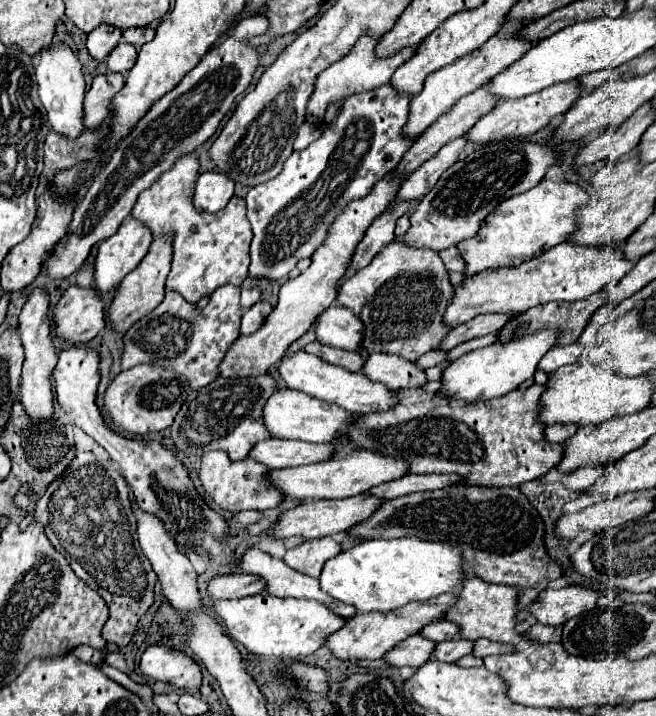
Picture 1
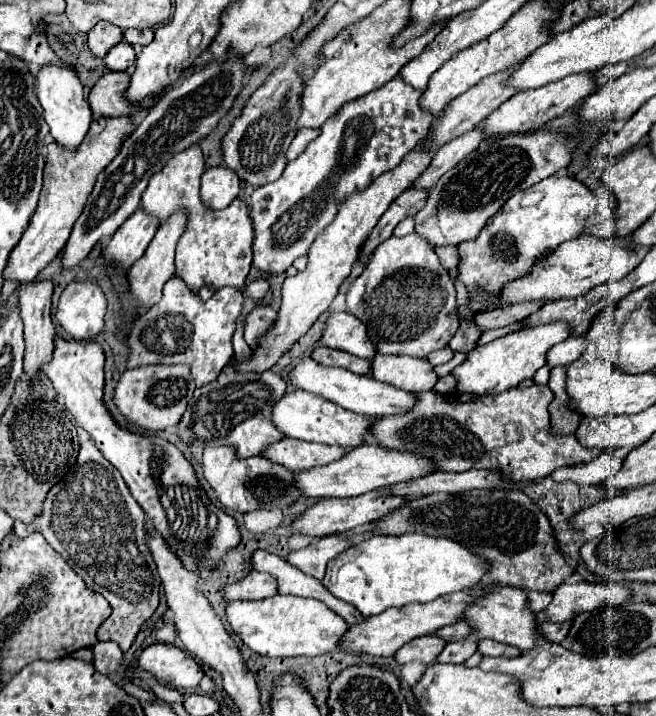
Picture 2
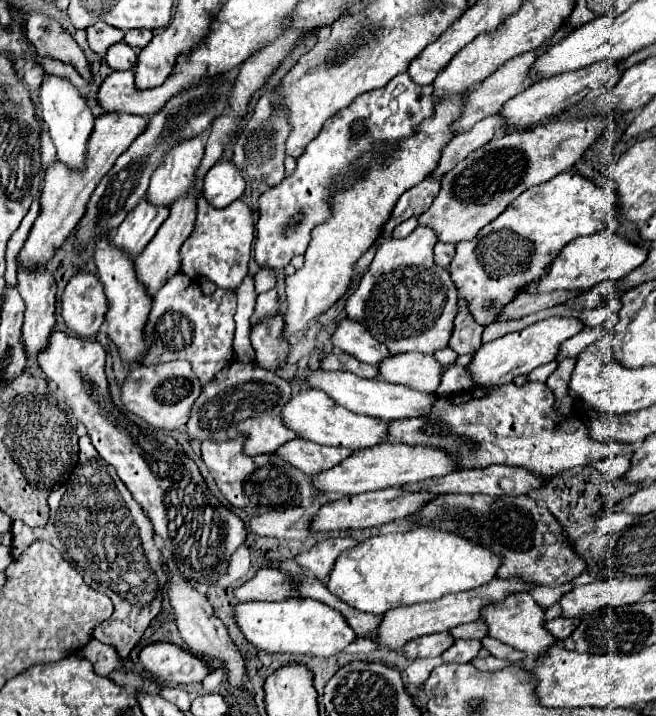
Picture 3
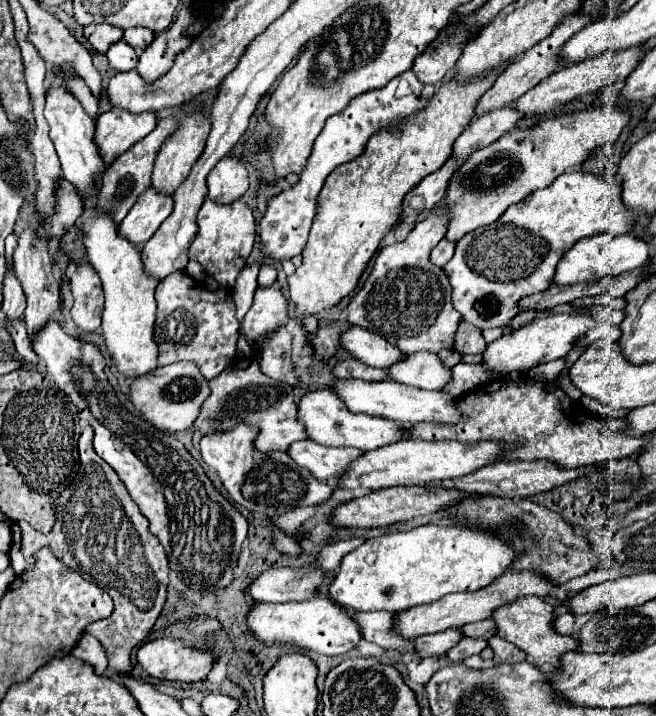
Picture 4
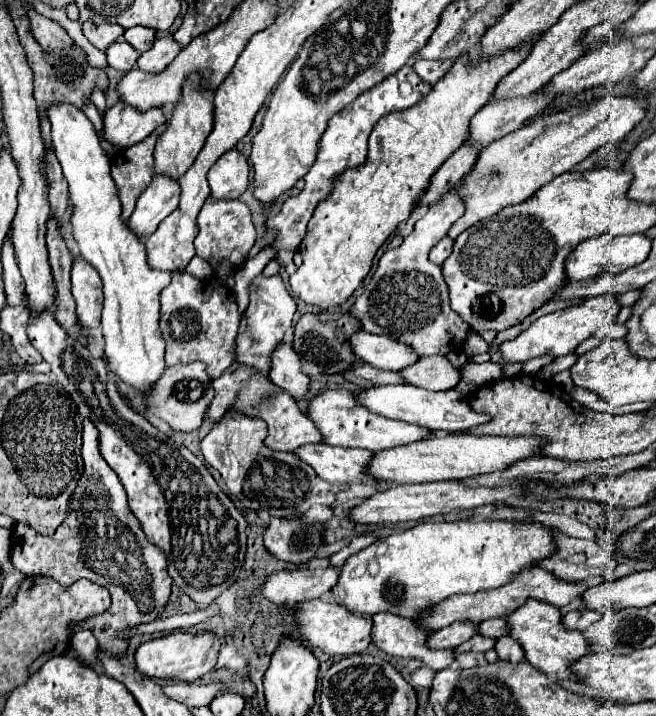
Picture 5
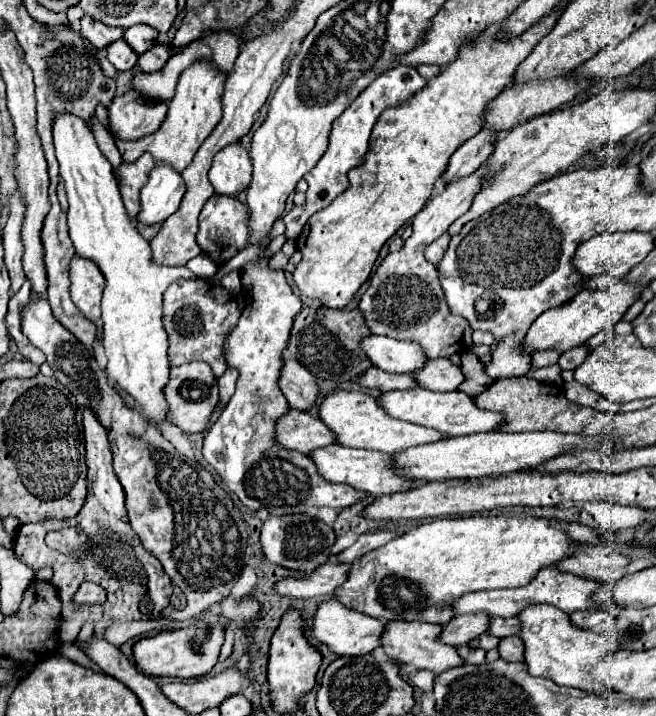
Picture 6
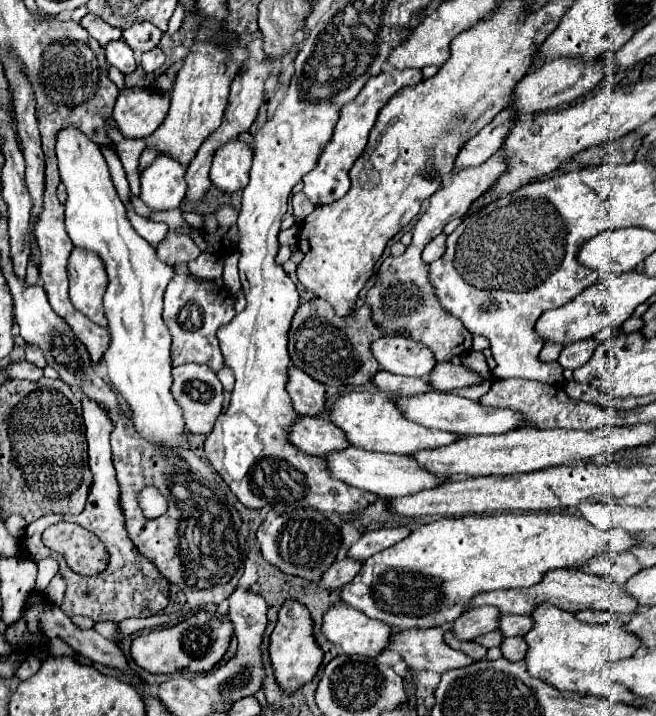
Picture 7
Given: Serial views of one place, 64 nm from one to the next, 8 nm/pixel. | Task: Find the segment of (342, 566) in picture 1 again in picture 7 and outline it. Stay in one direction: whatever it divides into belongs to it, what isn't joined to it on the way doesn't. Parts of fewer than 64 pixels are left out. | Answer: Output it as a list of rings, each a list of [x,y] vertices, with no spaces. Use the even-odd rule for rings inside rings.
[[[484,514],[484,516],[442,518],[420,526],[398,544],[364,560],[354,580],[342,586],[340,600],[364,612],[366,616],[378,618],[394,628],[448,626],[466,610],[468,600],[480,592],[500,588],[528,588],[532,584],[538,584],[542,574],[548,570],[574,568],[584,564],[588,558],[596,554],[602,552],[618,554],[630,550],[632,546],[634,534],[620,528],[602,532],[588,520],[570,514],[498,514],[498,516]]]

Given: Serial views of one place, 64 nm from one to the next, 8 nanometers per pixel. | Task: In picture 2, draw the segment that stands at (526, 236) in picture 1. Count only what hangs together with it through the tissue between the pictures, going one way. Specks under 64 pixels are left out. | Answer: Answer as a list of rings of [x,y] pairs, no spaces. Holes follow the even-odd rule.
[[[550,176],[544,178],[542,182],[538,182],[536,186],[524,190],[524,192],[516,192],[502,208],[500,212],[496,212],[488,224],[482,228],[480,236],[476,240],[468,240],[468,242],[460,242],[458,250],[460,250],[460,280],[472,290],[476,286],[482,286],[486,292],[500,292],[500,284],[504,284],[504,280],[512,280],[512,276],[524,276],[524,272],[528,272],[528,268],[540,258],[546,256],[548,252],[552,252],[558,244],[578,238],[580,234],[584,234],[586,228],[586,218],[590,214],[594,214],[598,200],[592,196],[592,192],[580,184],[578,180],[572,180],[568,176]]]

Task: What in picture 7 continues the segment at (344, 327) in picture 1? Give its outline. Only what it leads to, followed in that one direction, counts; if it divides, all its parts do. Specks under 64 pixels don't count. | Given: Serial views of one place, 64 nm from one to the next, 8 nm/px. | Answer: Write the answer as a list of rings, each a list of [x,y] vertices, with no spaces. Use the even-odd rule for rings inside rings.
[[[382,336],[374,340],[370,348],[380,368],[392,374],[424,378],[432,370],[432,364],[436,364],[432,352],[424,344],[402,336]]]

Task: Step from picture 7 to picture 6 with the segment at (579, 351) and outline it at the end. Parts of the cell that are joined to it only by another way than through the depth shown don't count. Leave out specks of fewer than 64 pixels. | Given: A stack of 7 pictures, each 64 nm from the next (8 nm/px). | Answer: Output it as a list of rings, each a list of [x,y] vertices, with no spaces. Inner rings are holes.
[[[578,346],[578,348],[572,348],[568,352],[564,352],[558,360],[558,366],[562,370],[574,370],[576,366],[580,366],[584,362],[584,358],[588,356],[588,348],[586,346]]]

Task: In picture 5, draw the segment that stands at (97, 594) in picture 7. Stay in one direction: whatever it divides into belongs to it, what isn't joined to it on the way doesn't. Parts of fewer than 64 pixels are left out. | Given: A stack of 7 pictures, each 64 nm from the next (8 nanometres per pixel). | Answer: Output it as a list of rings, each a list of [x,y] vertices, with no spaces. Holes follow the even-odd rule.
[[[86,420],[82,434],[84,474],[70,498],[68,518],[50,538],[44,538],[28,524],[18,522],[12,528],[12,564],[18,572],[28,576],[46,570],[60,584],[72,584],[78,578],[88,578],[108,588],[112,596],[110,610],[104,616],[94,616],[92,620],[76,626],[74,632],[90,630],[106,654],[122,660],[126,658],[128,638],[122,638],[120,634],[140,624],[154,622],[160,616],[170,598],[172,578],[166,570],[164,552],[146,538],[140,520],[128,508],[124,486],[116,472],[100,456],[96,440],[96,426]]]

